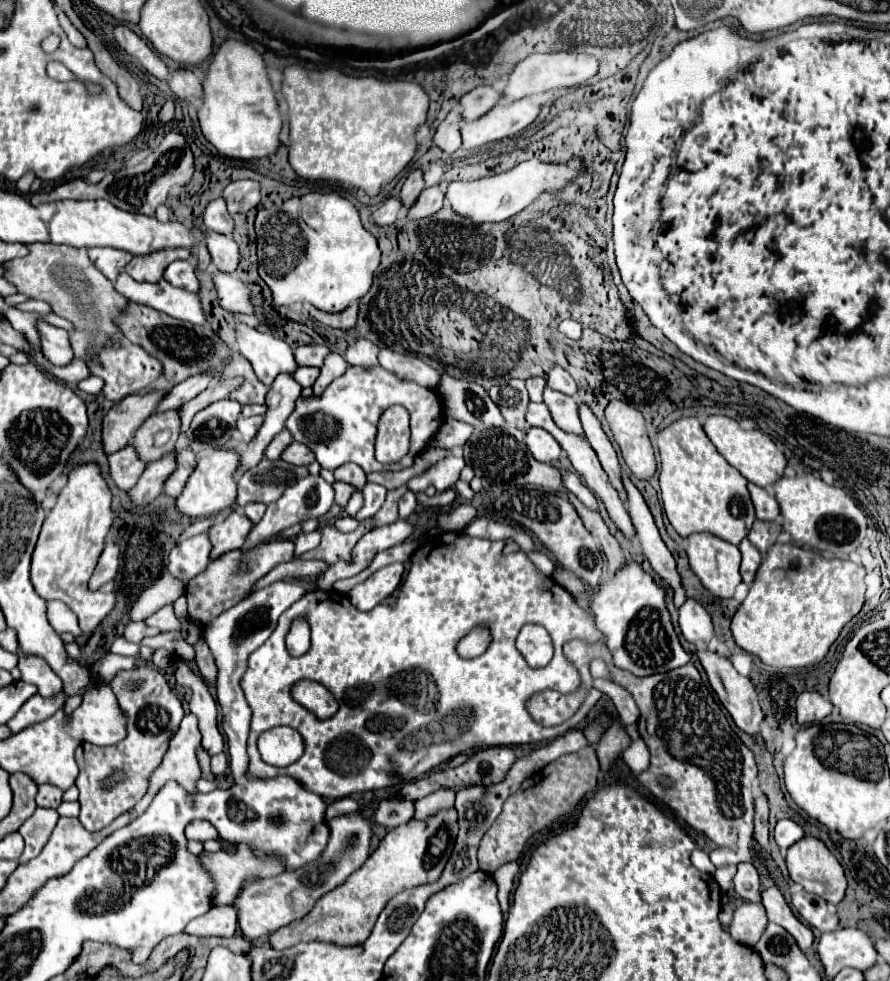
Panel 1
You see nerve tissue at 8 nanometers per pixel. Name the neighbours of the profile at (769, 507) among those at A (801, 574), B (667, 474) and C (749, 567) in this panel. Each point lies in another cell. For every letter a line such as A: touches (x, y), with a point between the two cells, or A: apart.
A: apart
B: touches (749, 492)
C: apart

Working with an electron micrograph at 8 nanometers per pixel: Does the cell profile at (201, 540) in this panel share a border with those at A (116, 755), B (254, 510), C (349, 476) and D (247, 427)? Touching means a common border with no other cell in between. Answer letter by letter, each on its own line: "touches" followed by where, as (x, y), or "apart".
A: apart
B: apart
C: apart
D: apart

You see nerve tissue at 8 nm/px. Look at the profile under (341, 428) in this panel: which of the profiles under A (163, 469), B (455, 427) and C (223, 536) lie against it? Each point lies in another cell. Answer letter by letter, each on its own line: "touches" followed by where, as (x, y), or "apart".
A: apart
B: touches (437, 432)
C: apart

